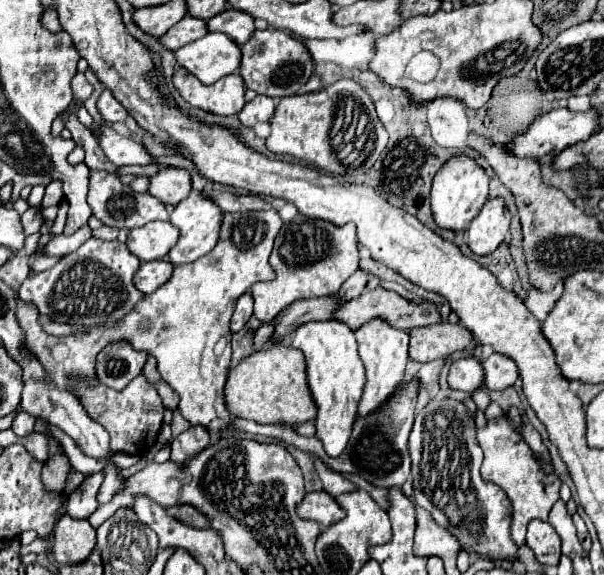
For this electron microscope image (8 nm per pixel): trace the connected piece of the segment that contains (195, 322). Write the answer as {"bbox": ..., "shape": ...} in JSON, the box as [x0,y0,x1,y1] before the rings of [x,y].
{"bbox":[18,210,282,434],"shape":[[[276,210],[268,212],[226,212],[222,216],[220,238],[214,250],[190,266],[176,266],[172,278],[154,294],[144,296],[126,318],[104,322],[86,332],[68,336],[48,336],[38,324],[38,312],[18,300],[18,322],[26,332],[30,348],[48,370],[48,380],[58,388],[70,390],[72,378],[94,380],[94,364],[98,352],[108,342],[126,340],[134,350],[142,350],[156,358],[158,372],[180,396],[180,414],[192,426],[204,426],[208,432],[230,434],[234,418],[224,404],[224,382],[230,370],[230,338],[228,328],[236,300],[250,290],[254,282],[268,282],[274,270],[268,264],[274,238],[282,226]]]}

